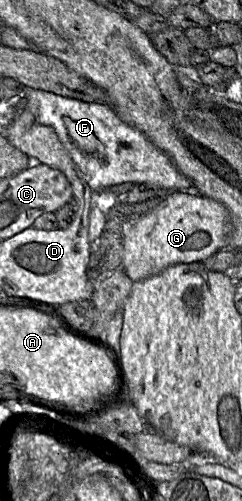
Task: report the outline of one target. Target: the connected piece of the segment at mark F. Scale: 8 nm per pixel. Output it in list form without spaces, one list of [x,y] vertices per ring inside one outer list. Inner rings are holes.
[[[25,87],[25,97],[27,98],[26,107],[34,114],[35,123],[54,129],[60,142],[68,151],[92,191],[106,190],[111,186],[124,182],[133,182],[136,184],[153,184],[166,191],[180,191],[190,195],[200,195],[192,182],[176,168],[172,160],[141,131],[124,122],[111,106],[88,103],[30,87]]]

